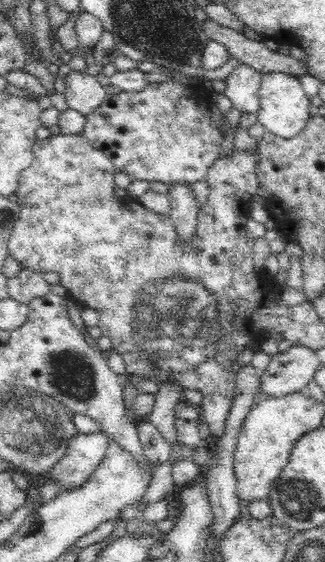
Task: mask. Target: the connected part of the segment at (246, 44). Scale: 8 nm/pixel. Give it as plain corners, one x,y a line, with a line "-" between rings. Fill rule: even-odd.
208,16
202,20
201,26
211,40
225,45
231,57
252,66
257,72
280,71
299,77
307,72
307,63
291,57
284,49
271,50
261,42
213,22

